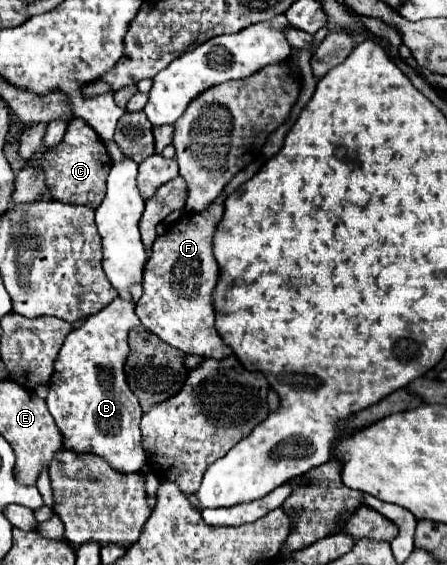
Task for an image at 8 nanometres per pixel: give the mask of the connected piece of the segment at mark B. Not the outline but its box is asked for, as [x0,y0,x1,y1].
[47,299,145,473]

